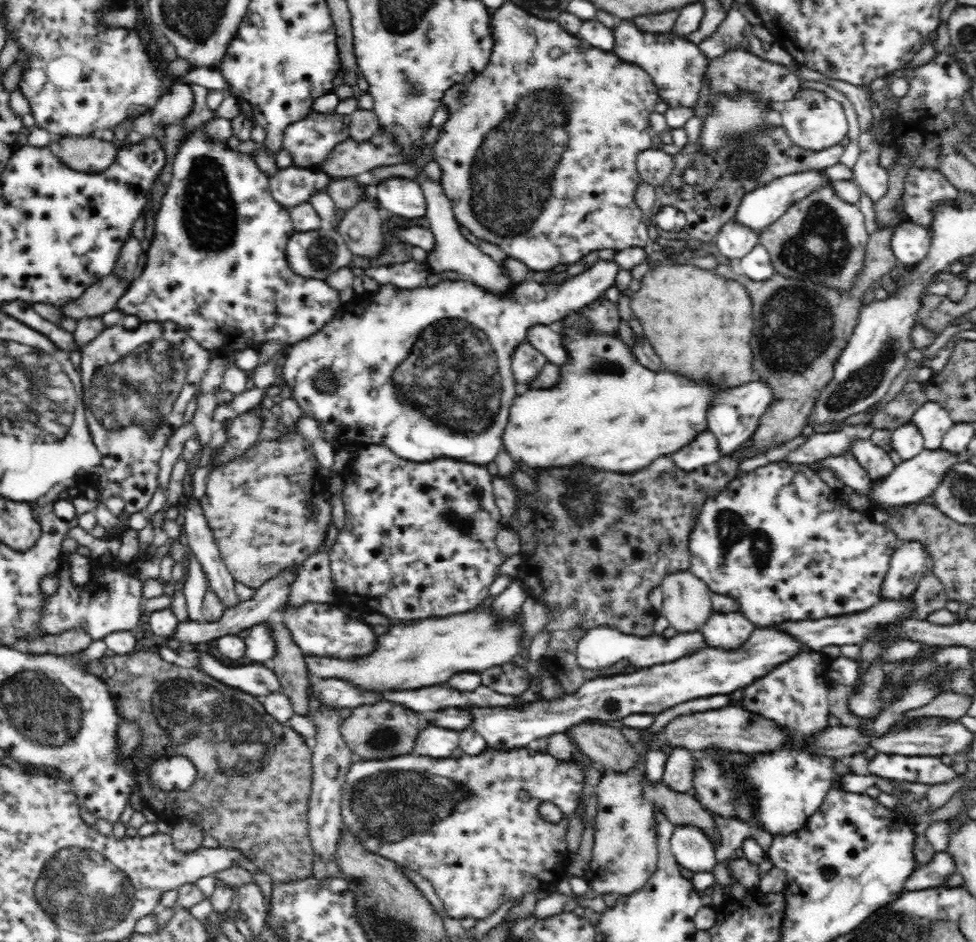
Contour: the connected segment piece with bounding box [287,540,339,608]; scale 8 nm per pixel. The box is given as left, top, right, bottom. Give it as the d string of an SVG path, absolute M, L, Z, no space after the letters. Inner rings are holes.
M325 540L316 553L306 558L292 583L287 604L298 608L304 602L339 603L338 590L332 580L329 552Z

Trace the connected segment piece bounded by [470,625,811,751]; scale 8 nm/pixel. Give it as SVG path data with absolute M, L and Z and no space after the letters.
M777 625L758 627L752 631L750 638L733 651L721 648L702 647L694 650L690 655L682 656L674 662L662 663L650 668L637 669L633 673L620 673L608 677L596 677L584 682L573 693L564 694L560 698L550 701L543 700L508 707L474 707L471 726L480 736L484 737L487 748L509 751L514 748L534 746L539 738L548 738L553 734L566 733L574 724L592 720L620 720L630 714L655 714L673 708L698 696L715 696L715 694L731 694L738 688L750 686L755 679L762 678L774 670L779 663L785 663L794 658L800 651L811 650L807 644L784 632Z

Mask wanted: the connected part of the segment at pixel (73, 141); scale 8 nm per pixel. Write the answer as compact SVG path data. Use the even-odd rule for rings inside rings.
M97 136L63 138L58 143L49 144L49 149L66 166L92 174L106 170L118 154L118 147L113 141Z

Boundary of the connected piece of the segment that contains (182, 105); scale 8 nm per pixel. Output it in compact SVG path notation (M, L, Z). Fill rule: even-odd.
M175 83L172 92L161 97L151 112L154 124L172 125L186 116L194 104L192 86L183 83Z

